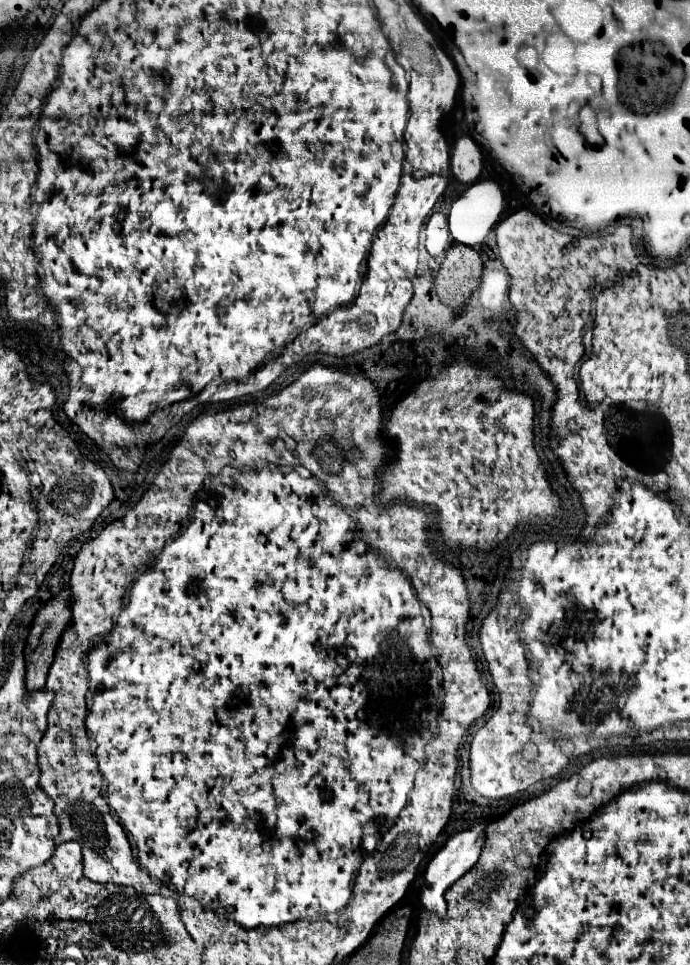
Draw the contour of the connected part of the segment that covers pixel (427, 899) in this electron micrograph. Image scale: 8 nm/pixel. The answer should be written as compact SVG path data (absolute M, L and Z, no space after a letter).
M476 823L474 827L470 827L468 831L462 831L458 835L454 835L438 853L436 857L428 863L426 867L426 873L424 873L424 887L420 891L420 905L422 909L438 915L438 917L444 917L444 911L446 911L446 903L444 903L444 893L446 889L456 883L456 879L460 879L460 875L464 875L466 871L470 871L470 867L474 867L480 851L482 851L482 845L484 845L484 829L486 829L486 823Z

